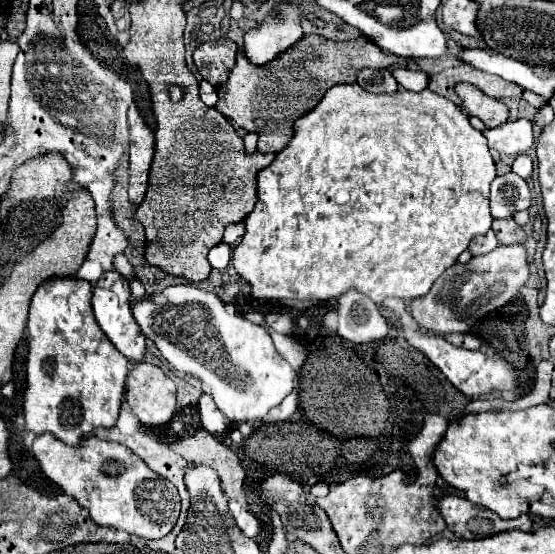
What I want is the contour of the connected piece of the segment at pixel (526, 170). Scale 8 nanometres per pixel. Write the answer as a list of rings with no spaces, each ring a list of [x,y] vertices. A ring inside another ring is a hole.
[[[519,155],[511,166],[511,171],[523,175],[523,179],[531,177],[531,169],[533,169],[533,161],[529,155]]]

